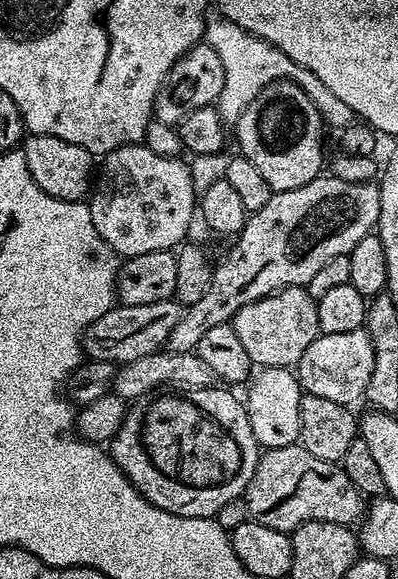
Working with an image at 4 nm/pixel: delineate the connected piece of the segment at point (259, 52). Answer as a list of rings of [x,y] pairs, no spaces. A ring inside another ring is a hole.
[[[224,17],[216,18],[210,18],[206,22],[203,39],[204,42],[211,45],[211,49],[215,49],[215,53],[219,53],[219,61],[223,61],[225,70],[223,89],[215,104],[222,120],[232,120],[238,114],[239,105],[244,105],[254,99],[267,85],[280,79],[289,79],[295,85],[299,85],[299,89],[303,89],[303,93],[307,93],[307,97],[311,97],[322,120],[328,126],[330,123],[334,129],[340,129],[350,127],[355,122],[351,105],[339,101],[339,97],[335,97],[335,93],[331,93],[331,89],[327,89],[327,85],[323,85],[323,81],[319,81],[319,77],[315,77],[315,73],[311,73],[311,69],[303,69],[303,65],[291,61],[291,57],[287,57],[287,53],[283,53],[279,49],[275,49],[275,45],[247,33],[231,20]]]

